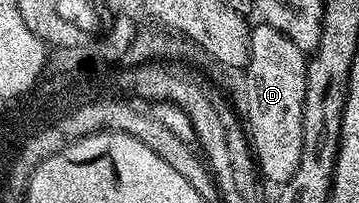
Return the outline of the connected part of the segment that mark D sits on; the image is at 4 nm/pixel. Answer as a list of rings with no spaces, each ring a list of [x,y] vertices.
[[[262,23],[256,24],[251,30],[249,51],[251,58],[245,66],[247,86],[243,89],[243,97],[247,100],[245,125],[249,130],[249,144],[258,172],[262,176],[264,173],[275,187],[282,187],[286,181],[293,179],[293,171],[297,171],[297,163],[301,163],[301,123],[305,111],[305,79],[309,57],[293,43],[293,39]]]

